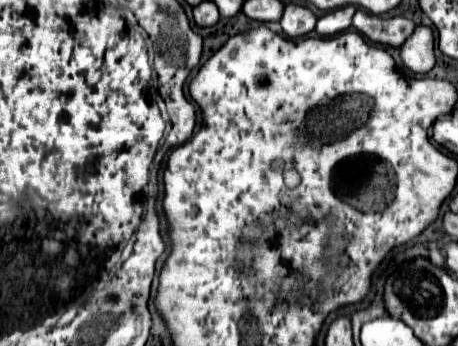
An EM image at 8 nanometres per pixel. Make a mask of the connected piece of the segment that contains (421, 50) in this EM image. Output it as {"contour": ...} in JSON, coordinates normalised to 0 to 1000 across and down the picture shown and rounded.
{"contour":[[[908,78],[904,95],[878,130],[878,176],[904,211],[934,211],[948,182],[948,101],[939,78]]]}

